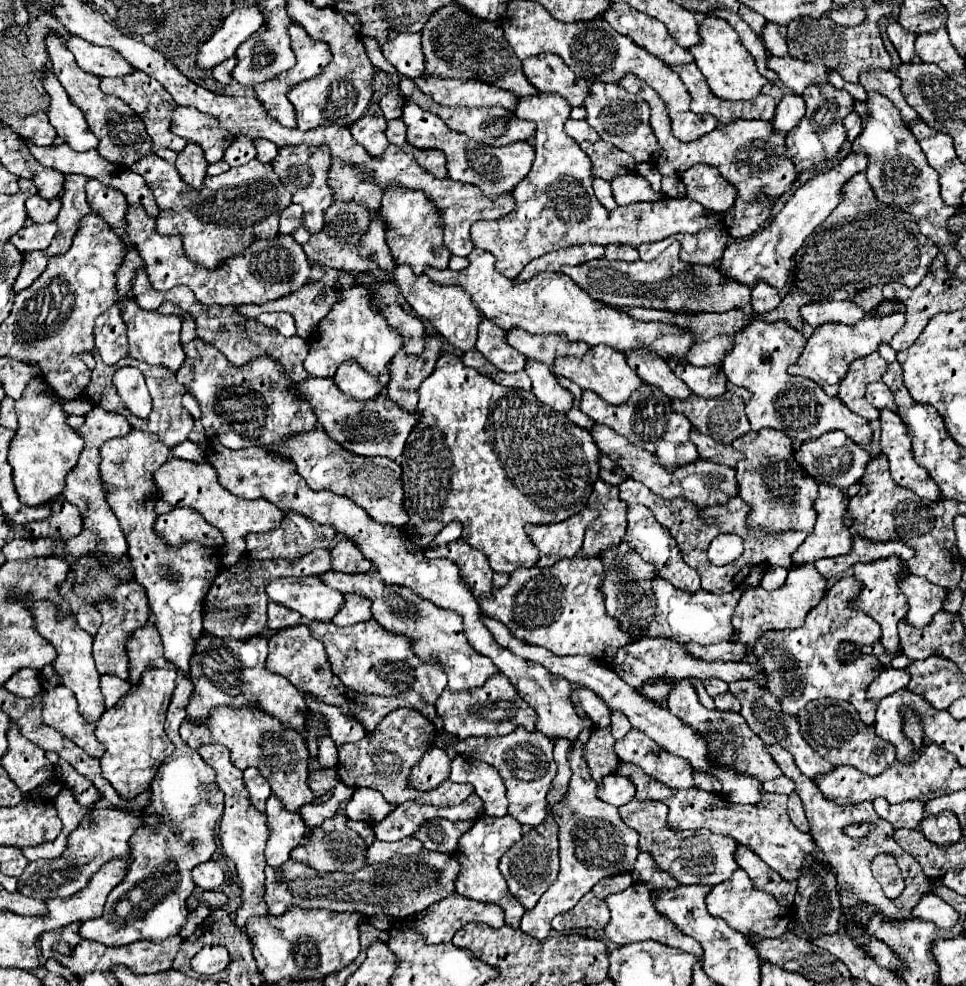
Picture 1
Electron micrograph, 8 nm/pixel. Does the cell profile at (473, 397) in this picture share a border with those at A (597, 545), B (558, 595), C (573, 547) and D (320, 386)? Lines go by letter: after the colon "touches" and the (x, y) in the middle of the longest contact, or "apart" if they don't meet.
A: touches (591, 491)
B: touches (521, 567)
C: touches (545, 523)
D: touches (408, 434)

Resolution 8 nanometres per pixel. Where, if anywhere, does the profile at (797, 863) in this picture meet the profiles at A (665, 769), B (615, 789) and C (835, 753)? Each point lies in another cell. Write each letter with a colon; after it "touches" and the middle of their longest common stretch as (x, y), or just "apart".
A: touches (654, 778)
B: touches (630, 781)
C: apart

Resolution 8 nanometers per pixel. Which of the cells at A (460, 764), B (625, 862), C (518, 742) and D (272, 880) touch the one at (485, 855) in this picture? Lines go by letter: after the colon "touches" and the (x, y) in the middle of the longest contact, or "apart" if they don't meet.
A: touches (495, 816)
B: touches (520, 919)
C: touches (517, 820)
D: touches (456, 872)

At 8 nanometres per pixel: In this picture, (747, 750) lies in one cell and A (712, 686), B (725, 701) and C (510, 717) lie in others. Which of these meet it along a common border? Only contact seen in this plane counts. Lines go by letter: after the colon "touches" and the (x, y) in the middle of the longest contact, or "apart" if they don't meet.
A: touches (706, 690)
B: touches (722, 710)
C: apart

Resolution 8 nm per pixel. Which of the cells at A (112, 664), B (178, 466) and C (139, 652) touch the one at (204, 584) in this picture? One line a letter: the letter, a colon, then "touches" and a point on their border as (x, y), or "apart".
A: touches (146, 596)
B: touches (153, 475)
C: touches (160, 644)

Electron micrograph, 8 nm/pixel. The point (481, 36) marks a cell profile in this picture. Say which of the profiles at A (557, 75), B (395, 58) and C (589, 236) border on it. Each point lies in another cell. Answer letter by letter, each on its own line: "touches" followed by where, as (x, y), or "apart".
A: touches (527, 77)
B: touches (422, 53)
C: touches (529, 95)

